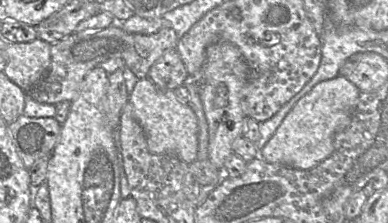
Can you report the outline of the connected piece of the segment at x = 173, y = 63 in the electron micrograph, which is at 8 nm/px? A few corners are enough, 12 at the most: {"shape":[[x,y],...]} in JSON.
{"shape":[[176,49],[149,69],[148,79],[174,90],[189,74]]}

